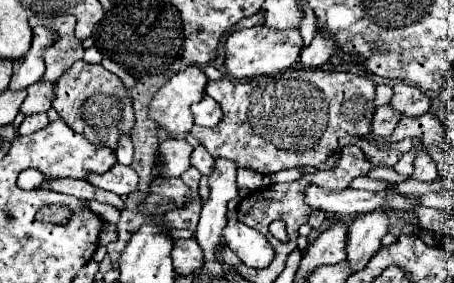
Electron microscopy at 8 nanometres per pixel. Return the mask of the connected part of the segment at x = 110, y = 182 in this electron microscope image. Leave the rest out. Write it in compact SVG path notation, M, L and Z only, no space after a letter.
M115 164L109 172L105 172L101 176L89 176L89 182L101 190L113 192L117 196L125 196L137 188L139 176L131 166Z

